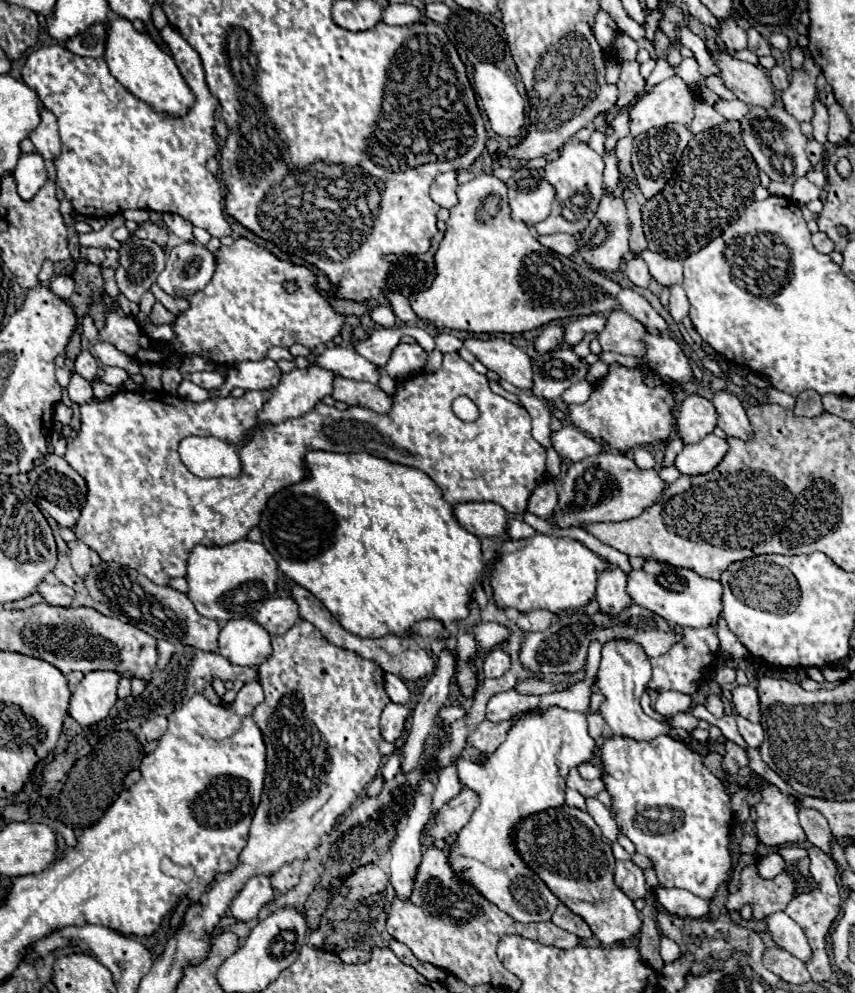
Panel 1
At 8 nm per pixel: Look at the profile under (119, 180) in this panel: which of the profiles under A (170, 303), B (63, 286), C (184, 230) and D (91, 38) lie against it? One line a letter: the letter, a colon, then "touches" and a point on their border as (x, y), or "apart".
A: apart
B: apart
C: touches (179, 216)
D: touches (80, 54)

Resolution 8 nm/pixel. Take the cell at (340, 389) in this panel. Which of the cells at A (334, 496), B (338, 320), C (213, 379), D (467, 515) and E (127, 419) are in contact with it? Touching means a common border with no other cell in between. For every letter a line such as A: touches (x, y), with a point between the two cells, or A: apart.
A: apart
B: apart
C: apart
D: apart
E: touches (374, 410)

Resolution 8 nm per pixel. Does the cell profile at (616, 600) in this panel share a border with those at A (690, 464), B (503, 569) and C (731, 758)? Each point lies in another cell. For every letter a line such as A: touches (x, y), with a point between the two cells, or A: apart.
A: apart
B: touches (597, 579)
C: apart

